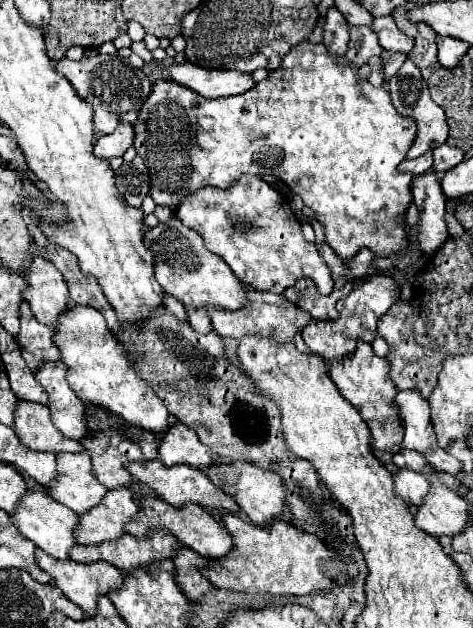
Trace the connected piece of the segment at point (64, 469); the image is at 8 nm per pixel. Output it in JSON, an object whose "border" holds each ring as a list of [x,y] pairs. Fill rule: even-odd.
{"border":[[[86,450],[78,454],[60,452],[56,454],[56,464],[58,476],[46,490],[50,498],[58,500],[72,512],[88,512],[108,492],[102,488],[102,484],[98,484],[98,480],[94,480],[94,474],[90,472],[90,456]]]}

